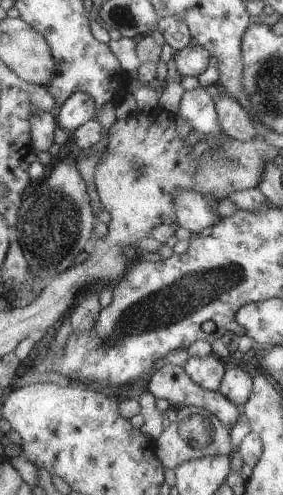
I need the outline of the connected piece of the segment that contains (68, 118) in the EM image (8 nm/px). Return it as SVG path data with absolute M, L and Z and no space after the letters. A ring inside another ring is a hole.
M84 92L74 93L62 105L62 108L55 111L57 125L62 129L74 132L86 121L91 121L96 116L96 105L94 101Z

